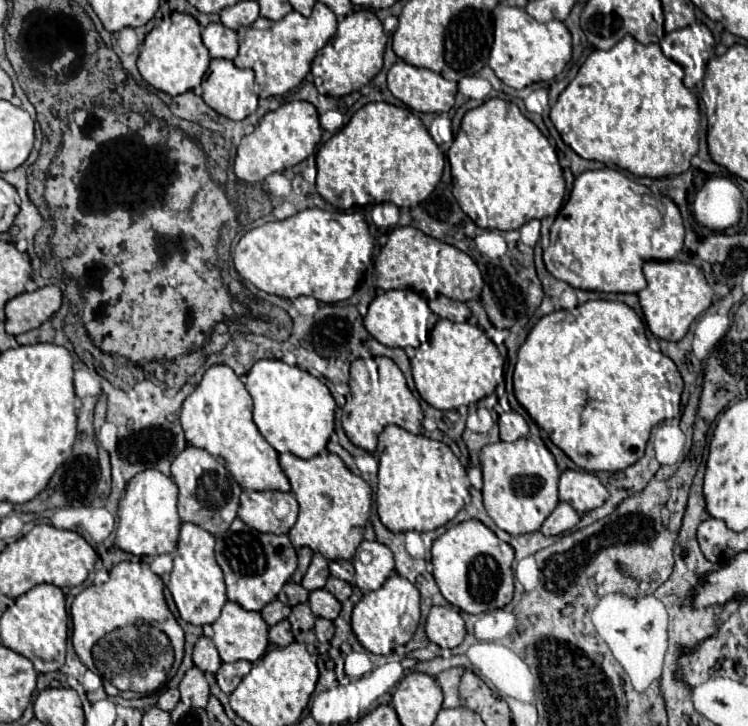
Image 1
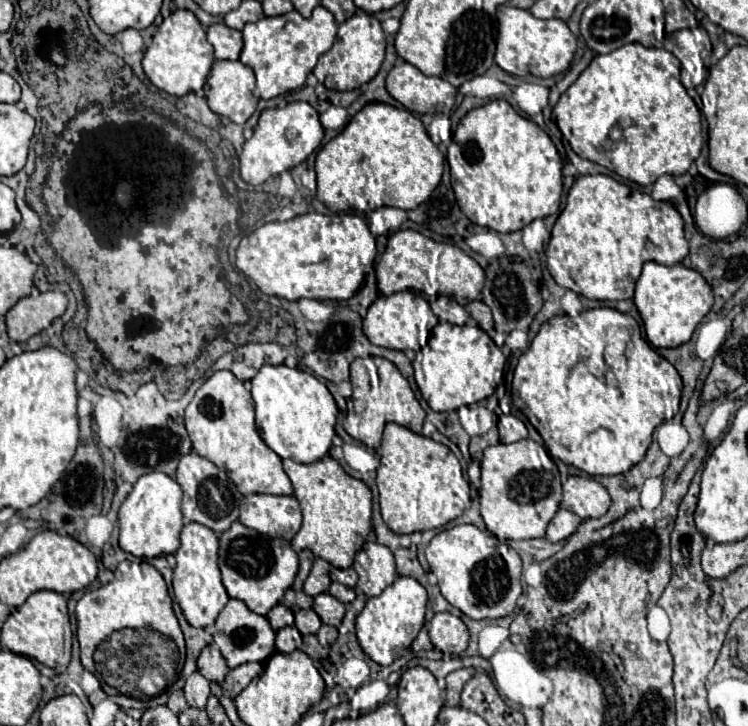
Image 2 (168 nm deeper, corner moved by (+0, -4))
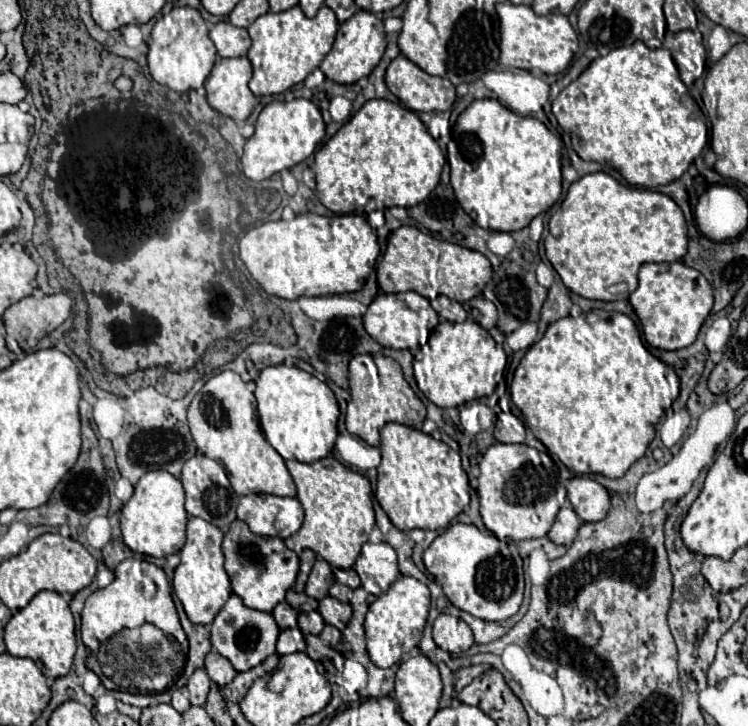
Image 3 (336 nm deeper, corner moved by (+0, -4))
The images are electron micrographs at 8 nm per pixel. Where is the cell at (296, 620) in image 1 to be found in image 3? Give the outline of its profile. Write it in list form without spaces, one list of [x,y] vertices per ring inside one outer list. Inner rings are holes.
[[[317,611],[299,613],[299,629],[303,635],[319,635],[323,627],[325,627],[325,621]]]

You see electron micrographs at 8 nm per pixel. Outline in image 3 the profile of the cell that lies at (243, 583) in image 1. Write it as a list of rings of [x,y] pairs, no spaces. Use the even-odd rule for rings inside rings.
[[[235,519],[229,531],[225,533],[223,551],[225,551],[225,571],[231,579],[233,593],[239,595],[249,609],[273,611],[273,607],[285,599],[287,589],[297,579],[299,557],[295,555],[295,551],[287,549],[283,539],[265,539],[253,535],[249,527],[239,519]]]

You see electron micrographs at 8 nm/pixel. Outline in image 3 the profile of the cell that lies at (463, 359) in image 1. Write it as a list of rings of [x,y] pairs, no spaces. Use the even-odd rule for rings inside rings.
[[[473,319],[463,323],[439,321],[429,341],[414,355],[414,376],[421,393],[437,407],[459,407],[461,403],[487,397],[503,379],[507,355],[501,345]]]

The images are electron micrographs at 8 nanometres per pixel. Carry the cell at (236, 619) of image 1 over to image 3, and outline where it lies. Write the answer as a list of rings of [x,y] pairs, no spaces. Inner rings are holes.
[[[231,595],[223,609],[211,623],[211,645],[231,661],[237,671],[249,671],[261,665],[269,655],[275,653],[275,643],[279,637],[279,627],[271,613],[249,609],[241,603],[237,595]]]

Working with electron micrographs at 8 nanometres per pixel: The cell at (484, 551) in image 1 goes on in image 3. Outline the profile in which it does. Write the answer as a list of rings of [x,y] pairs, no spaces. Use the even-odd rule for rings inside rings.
[[[453,523],[427,547],[423,563],[457,609],[483,621],[503,621],[519,611],[525,577],[523,559],[513,543],[503,543],[495,535],[479,531],[475,525]]]

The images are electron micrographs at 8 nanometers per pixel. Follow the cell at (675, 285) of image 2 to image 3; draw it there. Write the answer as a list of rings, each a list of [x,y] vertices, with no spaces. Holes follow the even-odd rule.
[[[683,261],[675,263],[645,263],[639,271],[639,287],[629,295],[645,341],[655,349],[683,349],[689,347],[705,323],[713,307],[713,289],[709,281],[693,267],[687,267]]]

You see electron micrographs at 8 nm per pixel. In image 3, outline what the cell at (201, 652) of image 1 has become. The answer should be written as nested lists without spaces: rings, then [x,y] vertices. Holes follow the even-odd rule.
[[[215,649],[205,657],[205,669],[207,669],[211,681],[221,685],[221,687],[231,683],[235,679],[235,675],[237,675],[235,667],[225,657],[221,657]]]

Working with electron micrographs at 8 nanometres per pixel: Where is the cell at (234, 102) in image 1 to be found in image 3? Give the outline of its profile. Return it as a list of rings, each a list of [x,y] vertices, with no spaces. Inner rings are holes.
[[[245,57],[219,59],[205,81],[209,105],[221,115],[243,123],[251,115],[257,101],[247,87],[251,73],[251,63]]]

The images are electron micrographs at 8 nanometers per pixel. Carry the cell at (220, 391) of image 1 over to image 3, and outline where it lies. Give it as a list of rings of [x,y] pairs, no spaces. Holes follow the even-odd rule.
[[[221,371],[211,377],[191,401],[187,419],[197,449],[205,457],[223,463],[237,495],[269,493],[295,497],[295,483],[285,467],[283,457],[265,441],[261,433],[255,395],[237,373]]]

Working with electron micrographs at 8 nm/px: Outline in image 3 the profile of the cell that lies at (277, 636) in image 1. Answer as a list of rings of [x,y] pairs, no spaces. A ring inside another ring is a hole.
[[[298,627],[281,631],[279,641],[277,641],[277,653],[279,655],[289,655],[289,653],[305,652],[305,636]]]

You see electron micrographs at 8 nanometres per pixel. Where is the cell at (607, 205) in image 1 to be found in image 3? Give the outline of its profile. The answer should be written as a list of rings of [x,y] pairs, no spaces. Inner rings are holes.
[[[591,173],[571,183],[559,211],[548,223],[545,255],[561,281],[577,295],[599,301],[627,299],[637,287],[637,271],[643,263],[679,261],[687,253],[687,225],[679,205],[663,193],[619,183],[607,173]]]

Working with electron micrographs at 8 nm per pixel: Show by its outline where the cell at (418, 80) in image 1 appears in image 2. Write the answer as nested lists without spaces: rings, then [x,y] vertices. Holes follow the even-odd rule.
[[[397,59],[387,75],[387,91],[411,113],[445,113],[455,105],[457,89],[441,77],[427,77],[411,63]]]

